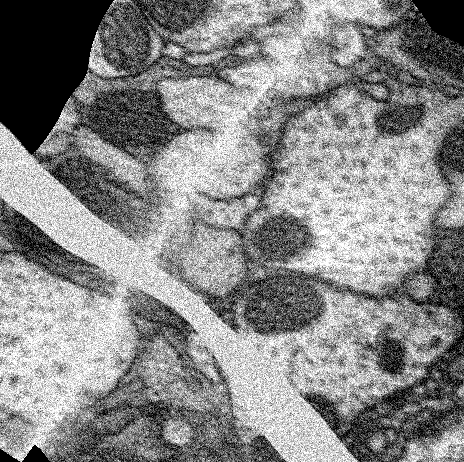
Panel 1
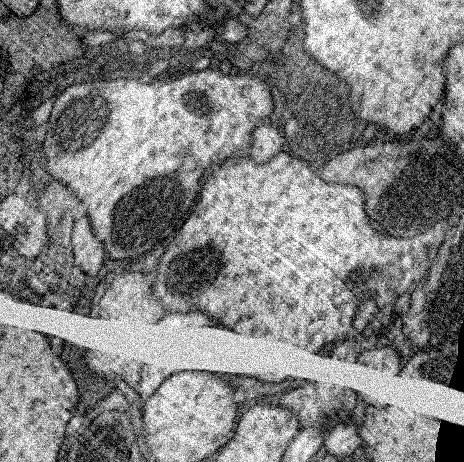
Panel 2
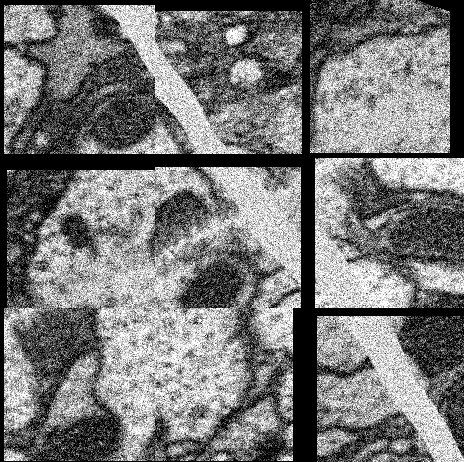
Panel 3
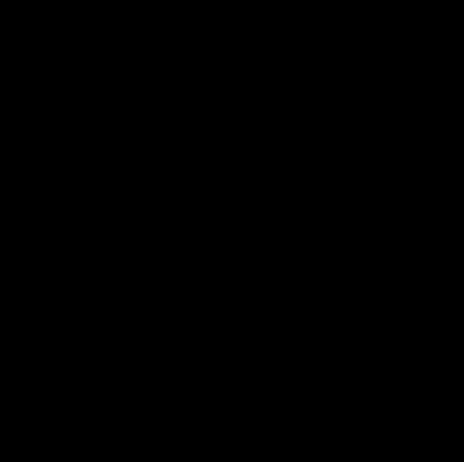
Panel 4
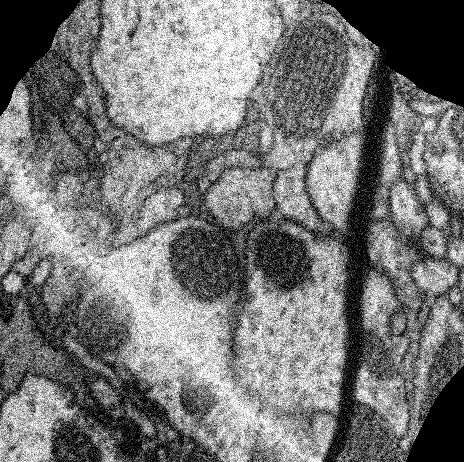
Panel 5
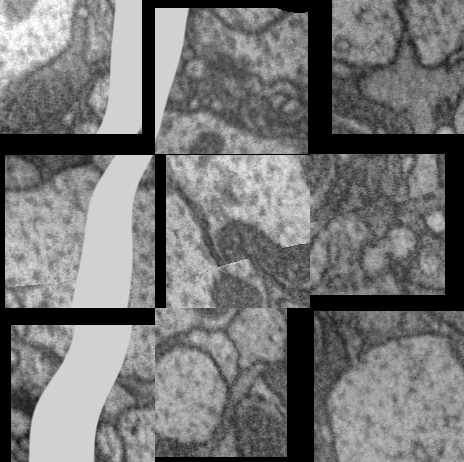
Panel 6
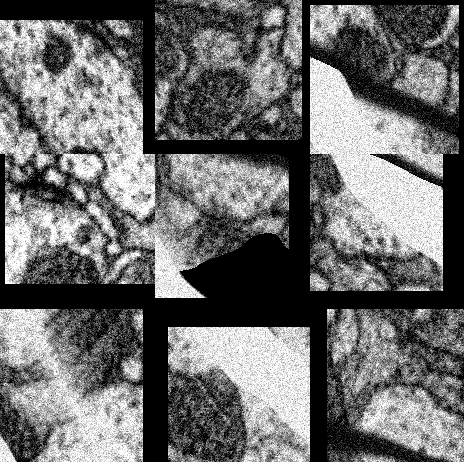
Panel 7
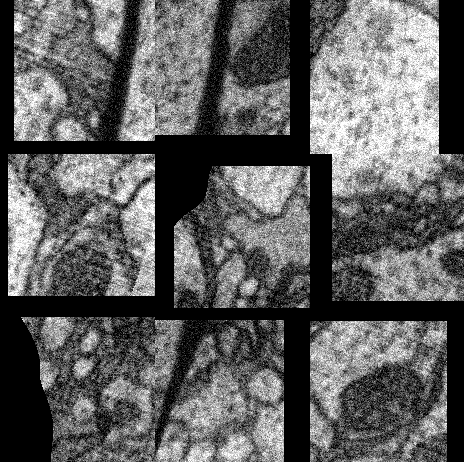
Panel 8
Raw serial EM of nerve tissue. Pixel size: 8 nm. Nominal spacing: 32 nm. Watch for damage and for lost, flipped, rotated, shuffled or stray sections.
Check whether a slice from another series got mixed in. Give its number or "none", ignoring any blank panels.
none

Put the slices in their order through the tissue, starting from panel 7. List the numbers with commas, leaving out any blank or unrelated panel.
7, 5, 1, 3, 6, 2, 8

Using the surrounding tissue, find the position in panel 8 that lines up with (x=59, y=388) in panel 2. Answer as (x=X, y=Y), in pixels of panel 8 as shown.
(x=29, y=210)

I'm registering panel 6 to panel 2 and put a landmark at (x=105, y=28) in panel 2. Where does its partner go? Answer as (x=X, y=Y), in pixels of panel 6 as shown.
(x=344, y=61)

